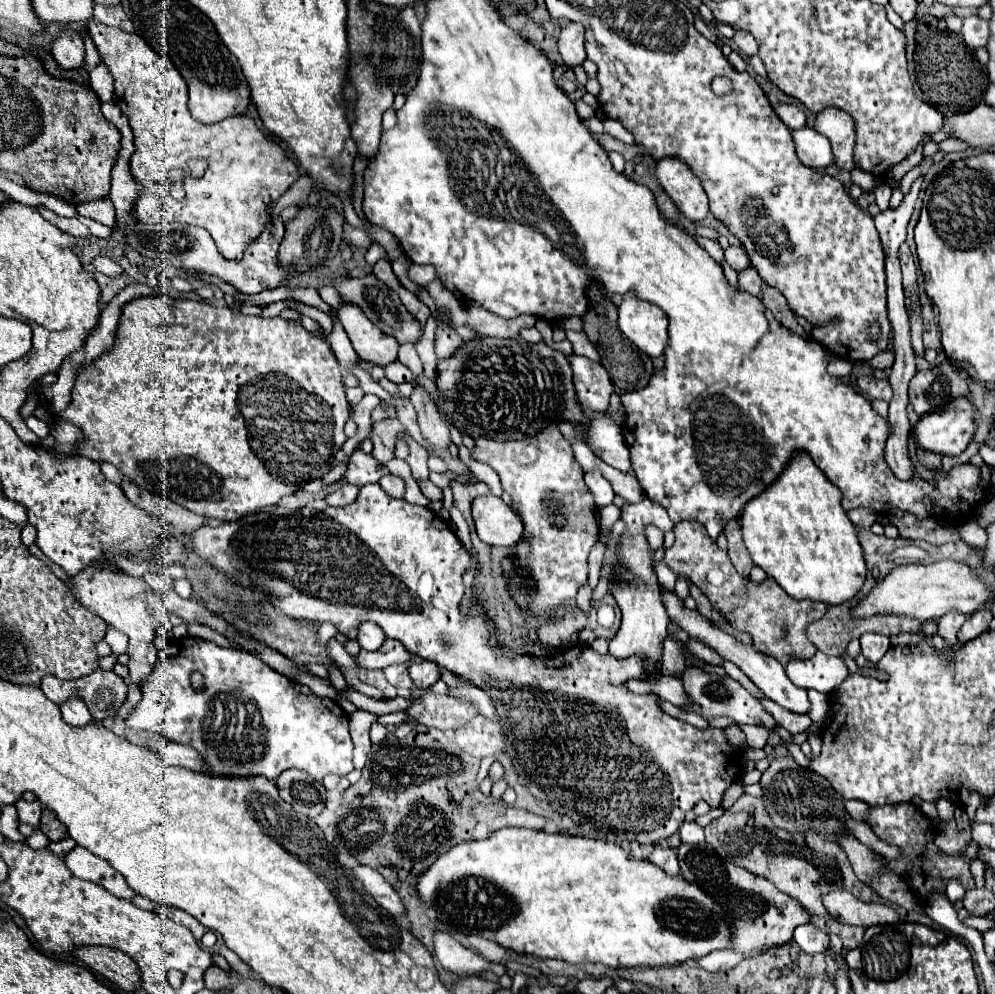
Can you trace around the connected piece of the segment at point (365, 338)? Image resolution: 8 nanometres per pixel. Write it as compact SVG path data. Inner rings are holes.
M342 303L336 311L344 331L348 333L358 357L374 365L388 365L398 357L398 343L392 335L384 335L354 303Z

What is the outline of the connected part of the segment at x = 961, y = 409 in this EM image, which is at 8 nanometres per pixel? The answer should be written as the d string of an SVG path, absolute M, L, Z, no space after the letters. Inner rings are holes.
M954 399L946 413L928 413L912 427L910 439L924 451L960 455L974 435L974 407L968 399Z

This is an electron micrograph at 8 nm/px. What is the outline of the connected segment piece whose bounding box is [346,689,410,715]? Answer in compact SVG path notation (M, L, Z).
M354 689L346 691L346 699L352 701L358 709L374 713L374 715L388 715L388 713L394 713L394 711L404 711L408 707L408 701L410 701L410 699L404 699L404 697L396 697L396 699L374 699L374 697L362 695L362 693L354 691Z

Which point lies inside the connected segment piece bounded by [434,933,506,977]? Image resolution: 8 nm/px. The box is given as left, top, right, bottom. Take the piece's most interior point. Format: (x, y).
(463, 962)

